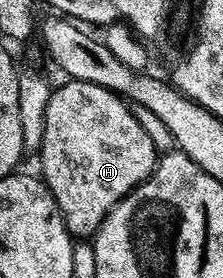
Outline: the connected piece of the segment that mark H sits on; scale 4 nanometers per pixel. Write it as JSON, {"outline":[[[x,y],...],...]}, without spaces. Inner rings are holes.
{"outline":[[[66,79],[64,83],[54,92],[52,89],[45,101],[45,125],[39,149],[39,176],[51,190],[69,233],[77,238],[89,238],[105,221],[109,211],[131,189],[152,176],[159,153],[147,131],[143,130],[143,126],[136,120],[132,107],[117,93],[103,86],[95,86],[95,82]]]}

